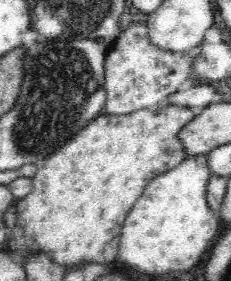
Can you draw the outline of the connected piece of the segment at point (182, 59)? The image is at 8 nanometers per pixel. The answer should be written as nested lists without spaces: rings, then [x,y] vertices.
[[[131,23],[120,31],[116,41],[109,45],[108,55],[103,63],[105,103],[103,112],[109,115],[127,115],[133,111],[152,109],[165,99],[179,92],[179,87],[191,77],[193,60],[200,56],[199,49],[189,52],[169,52],[153,46],[149,38],[147,23]]]

